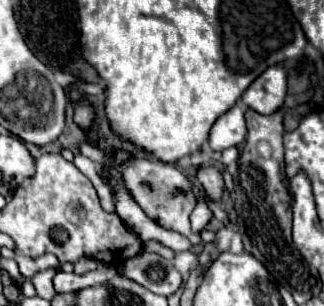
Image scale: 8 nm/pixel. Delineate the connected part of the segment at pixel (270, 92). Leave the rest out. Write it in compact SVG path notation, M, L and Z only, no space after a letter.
M279 65L265 69L241 95L241 103L261 115L271 115L279 111L285 103L287 93L287 73Z

